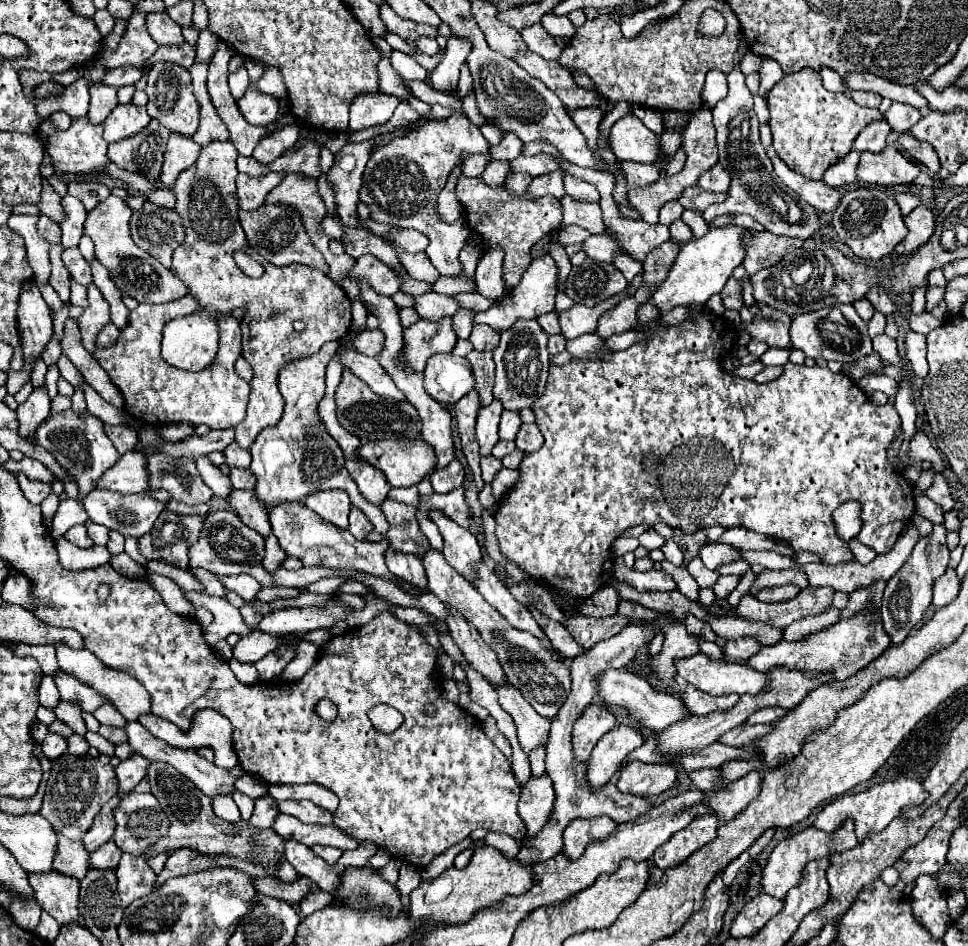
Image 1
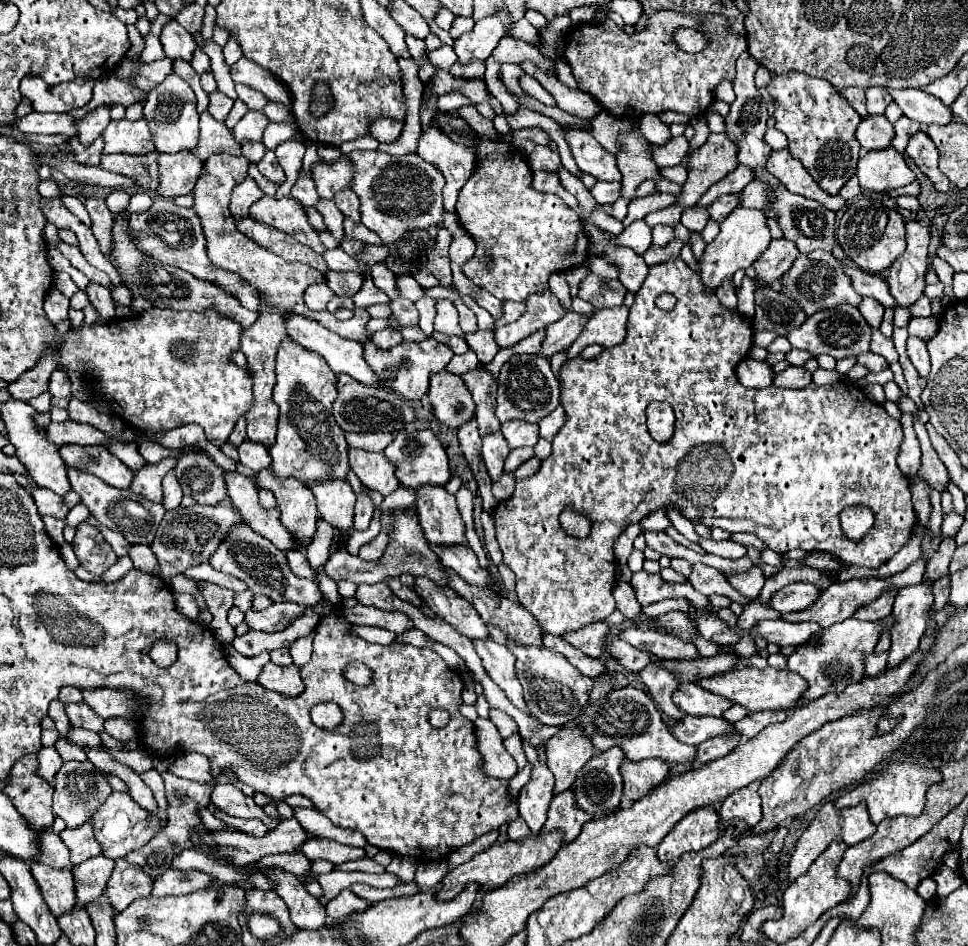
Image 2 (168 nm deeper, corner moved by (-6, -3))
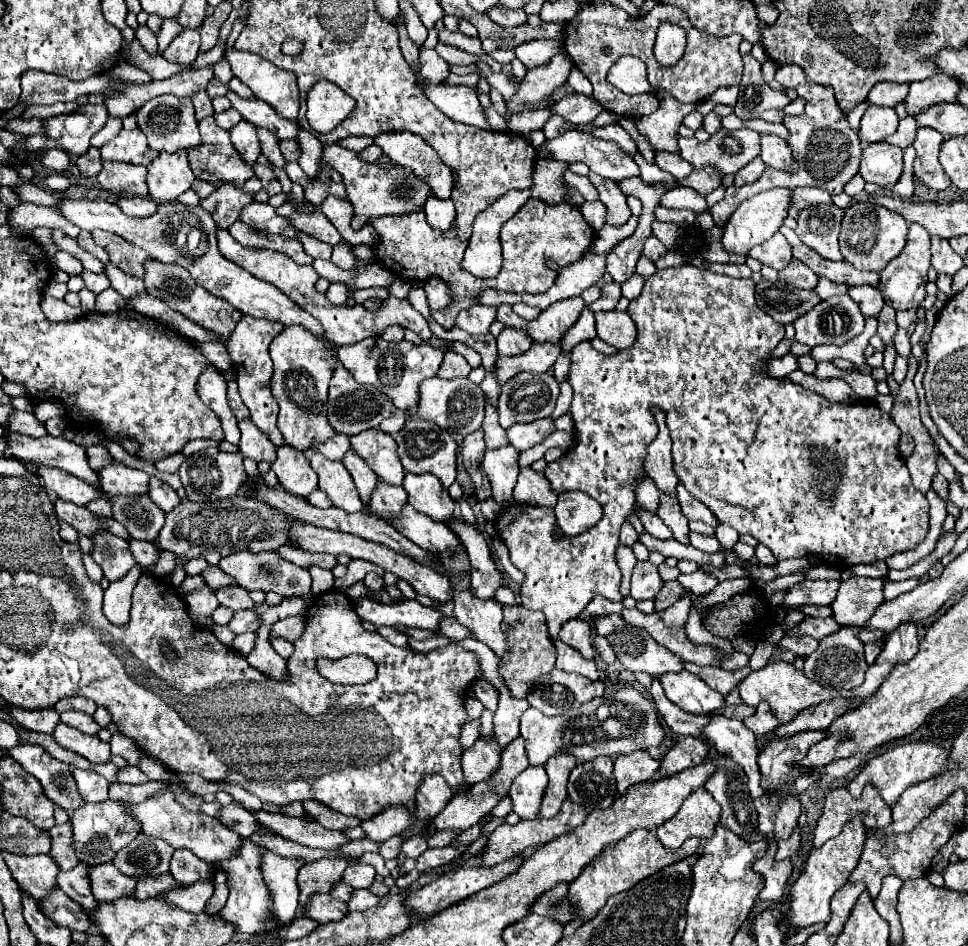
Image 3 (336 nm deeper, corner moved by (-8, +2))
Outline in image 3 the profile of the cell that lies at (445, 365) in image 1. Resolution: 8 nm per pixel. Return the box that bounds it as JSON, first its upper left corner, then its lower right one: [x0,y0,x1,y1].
[418,378,484,442]

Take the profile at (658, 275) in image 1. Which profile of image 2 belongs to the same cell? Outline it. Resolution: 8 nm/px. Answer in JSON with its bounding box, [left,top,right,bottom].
[492,259,916,635]

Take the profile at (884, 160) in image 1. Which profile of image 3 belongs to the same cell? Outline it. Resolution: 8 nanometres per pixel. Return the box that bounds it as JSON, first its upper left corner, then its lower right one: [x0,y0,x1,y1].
[860,142,902,186]

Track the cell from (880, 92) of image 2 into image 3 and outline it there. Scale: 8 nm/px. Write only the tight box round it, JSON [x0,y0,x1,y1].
[868,82,908,106]

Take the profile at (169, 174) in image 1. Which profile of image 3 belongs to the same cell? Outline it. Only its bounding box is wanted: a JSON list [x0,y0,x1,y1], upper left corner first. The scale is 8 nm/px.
[148,152,196,202]

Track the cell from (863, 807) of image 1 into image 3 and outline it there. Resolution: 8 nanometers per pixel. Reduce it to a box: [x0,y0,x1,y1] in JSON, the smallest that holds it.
[846,742,948,806]

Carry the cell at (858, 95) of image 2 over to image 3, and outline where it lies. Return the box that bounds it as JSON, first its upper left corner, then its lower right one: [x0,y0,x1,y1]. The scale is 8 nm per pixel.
[846,100,868,132]

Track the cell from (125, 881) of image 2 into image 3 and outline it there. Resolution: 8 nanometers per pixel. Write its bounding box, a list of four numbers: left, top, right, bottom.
[90,862,138,902]

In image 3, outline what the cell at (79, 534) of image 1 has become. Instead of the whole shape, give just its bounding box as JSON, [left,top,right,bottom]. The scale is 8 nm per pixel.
[90,530,136,582]

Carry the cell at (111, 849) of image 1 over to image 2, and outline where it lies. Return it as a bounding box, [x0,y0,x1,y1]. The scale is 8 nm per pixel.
[72,855,112,907]

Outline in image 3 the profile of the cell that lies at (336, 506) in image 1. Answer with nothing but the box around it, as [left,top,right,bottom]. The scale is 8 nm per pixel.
[310,452,364,512]

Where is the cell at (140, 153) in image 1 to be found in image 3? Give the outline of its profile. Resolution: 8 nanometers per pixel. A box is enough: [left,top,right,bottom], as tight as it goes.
[96,162,148,196]

